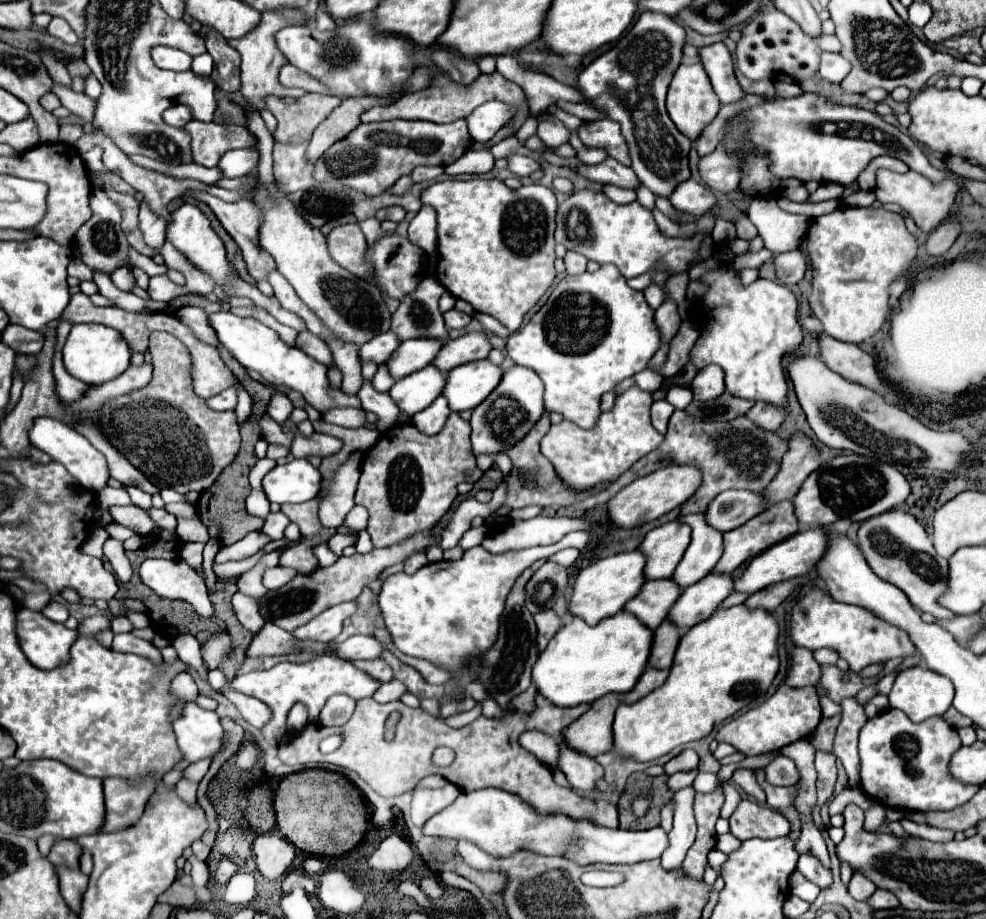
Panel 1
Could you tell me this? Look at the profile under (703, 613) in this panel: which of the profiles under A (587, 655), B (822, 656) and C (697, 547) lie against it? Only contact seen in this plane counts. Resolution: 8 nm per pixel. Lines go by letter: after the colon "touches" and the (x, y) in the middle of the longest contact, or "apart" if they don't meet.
A: apart
B: apart
C: touches (699, 581)

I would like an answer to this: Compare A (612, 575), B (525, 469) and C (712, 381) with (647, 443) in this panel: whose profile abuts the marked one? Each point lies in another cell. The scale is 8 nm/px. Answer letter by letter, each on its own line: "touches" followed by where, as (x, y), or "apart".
A: apart
B: touches (555, 470)
C: apart

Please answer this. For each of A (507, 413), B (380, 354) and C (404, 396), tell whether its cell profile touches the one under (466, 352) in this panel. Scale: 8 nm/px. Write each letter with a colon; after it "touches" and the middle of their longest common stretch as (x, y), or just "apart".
A: apart
B: apart
C: touches (439, 368)

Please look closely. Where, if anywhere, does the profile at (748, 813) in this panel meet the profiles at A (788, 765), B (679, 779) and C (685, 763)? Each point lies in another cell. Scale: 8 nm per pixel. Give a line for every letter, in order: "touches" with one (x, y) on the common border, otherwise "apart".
A: apart
B: apart
C: apart

